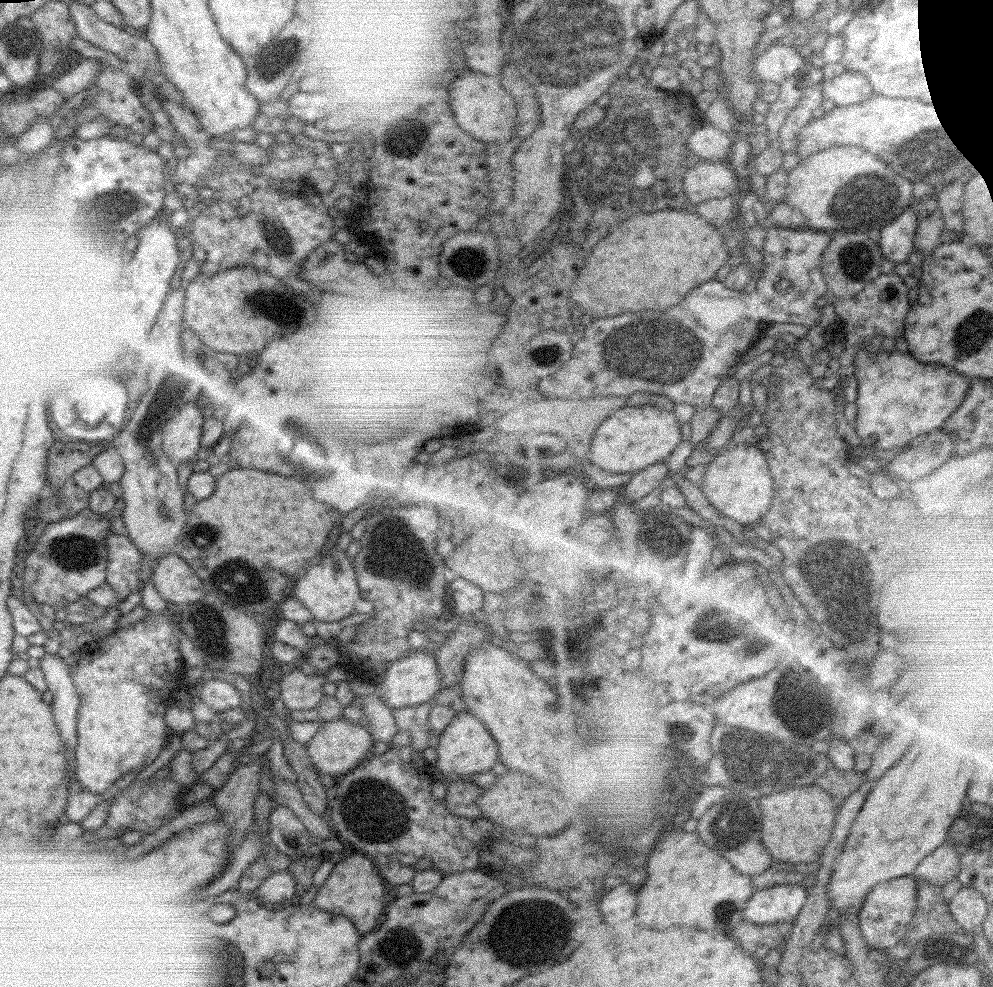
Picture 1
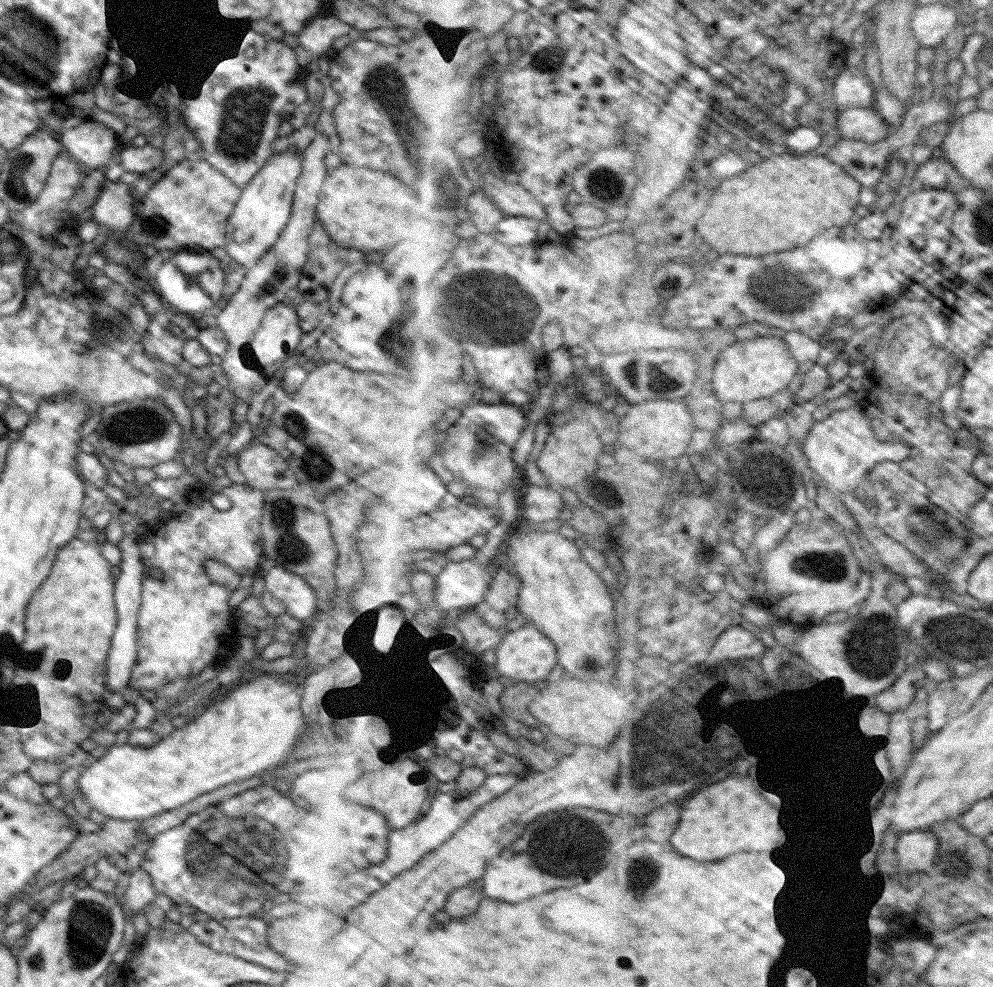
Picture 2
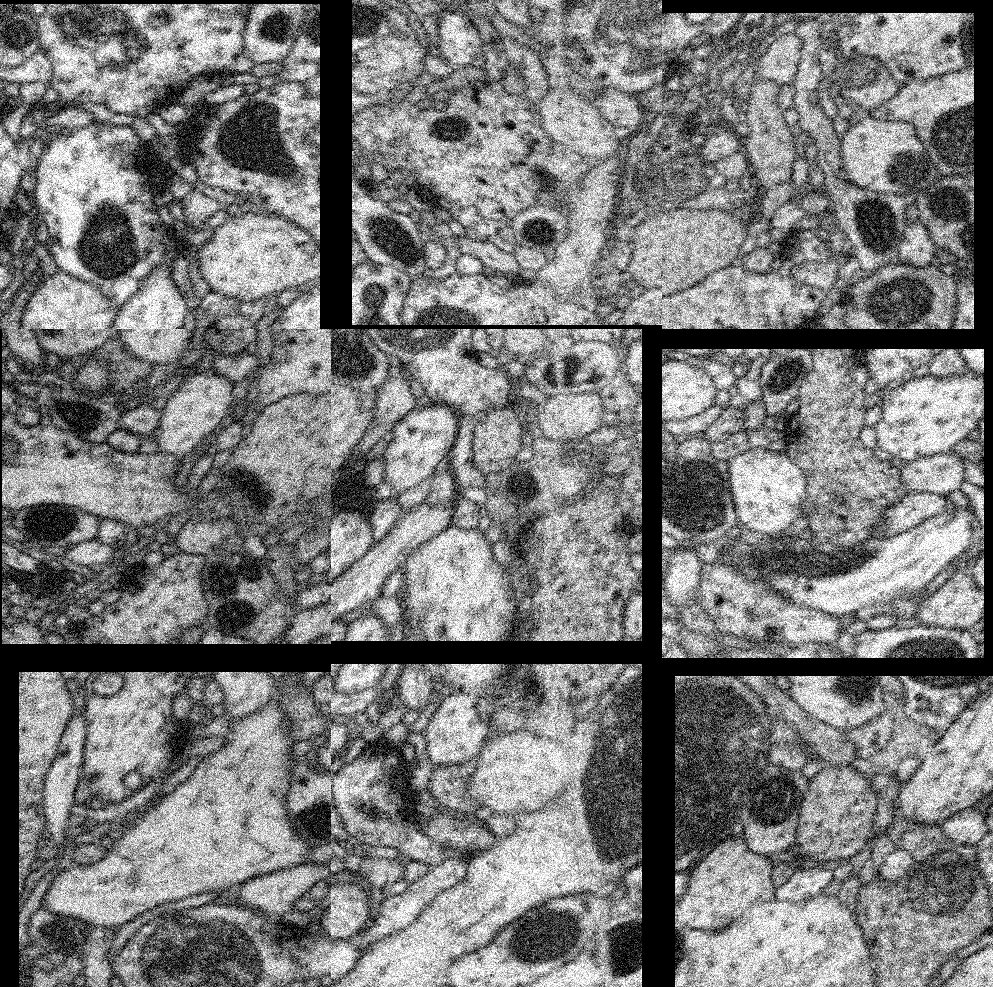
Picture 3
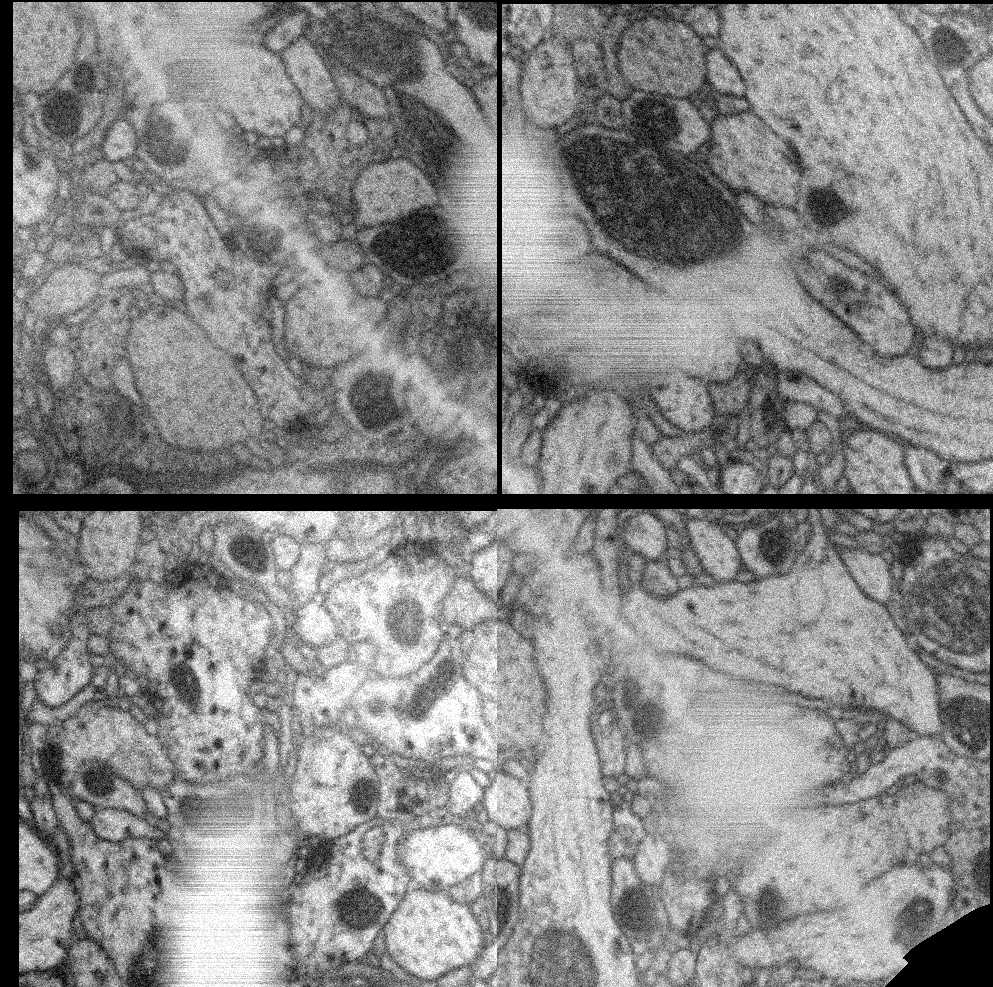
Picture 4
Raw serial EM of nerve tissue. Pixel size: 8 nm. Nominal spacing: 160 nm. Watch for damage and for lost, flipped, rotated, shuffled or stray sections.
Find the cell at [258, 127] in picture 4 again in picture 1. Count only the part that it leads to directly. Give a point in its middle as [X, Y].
[900, 397]

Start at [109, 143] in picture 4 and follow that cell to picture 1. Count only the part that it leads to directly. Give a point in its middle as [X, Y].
[897, 239]

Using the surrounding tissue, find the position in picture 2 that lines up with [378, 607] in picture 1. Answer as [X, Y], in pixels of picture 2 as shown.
[458, 501]

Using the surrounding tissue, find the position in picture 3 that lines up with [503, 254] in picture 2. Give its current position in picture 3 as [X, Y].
[460, 287]

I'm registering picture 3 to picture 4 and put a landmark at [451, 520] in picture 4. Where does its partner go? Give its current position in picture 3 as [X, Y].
[480, 391]

